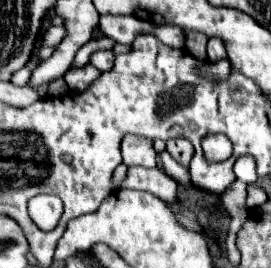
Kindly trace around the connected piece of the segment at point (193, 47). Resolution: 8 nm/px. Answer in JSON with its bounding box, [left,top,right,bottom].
[186,32,208,58]

